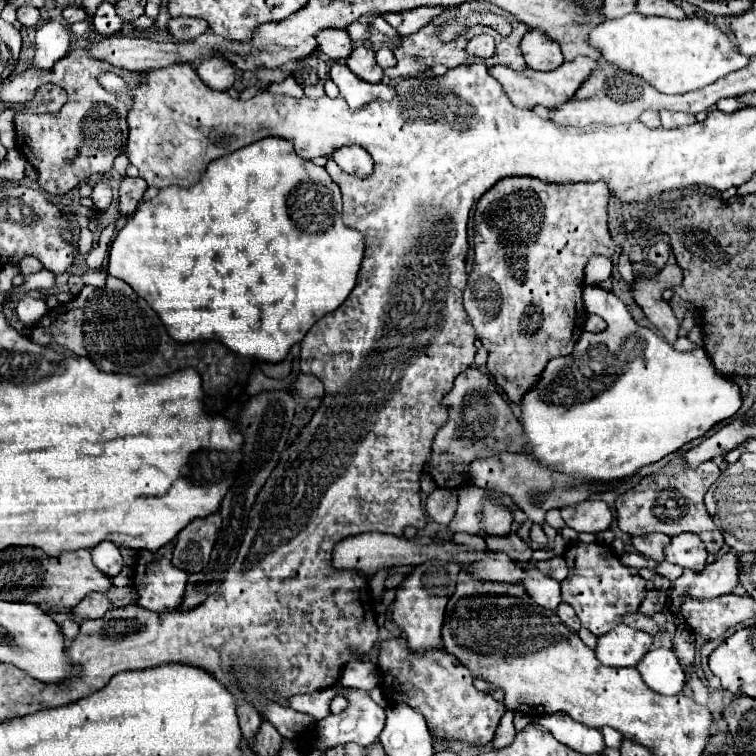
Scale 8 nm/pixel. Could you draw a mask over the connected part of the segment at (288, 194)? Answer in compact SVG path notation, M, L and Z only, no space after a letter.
M264 138L258 140L242 150L236 150L234 154L228 154L226 158L218 158L208 164L206 174L202 180L190 188L180 186L168 186L162 188L156 198L144 202L134 216L128 218L128 224L118 232L110 246L110 262L108 262L108 274L118 276L126 284L132 286L132 290L142 296L148 306L160 314L168 334L178 342L194 342L194 340L220 340L224 346L228 346L232 352L244 358L260 358L264 362L282 362L288 356L288 350L298 344L306 332L312 328L312 324L322 318L324 314L336 310L338 304L342 304L350 290L356 284L356 274L360 268L360 260L364 254L364 238L360 232L346 228L340 218L342 212L342 198L340 188L336 182L328 176L328 172L320 166L314 166L308 160L302 160L296 156L292 144L282 138Z

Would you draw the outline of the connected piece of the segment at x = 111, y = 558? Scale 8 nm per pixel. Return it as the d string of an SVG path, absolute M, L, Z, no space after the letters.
M102 540L98 546L94 546L92 550L92 560L96 564L98 570L102 570L104 574L108 576L116 576L120 570L122 570L122 556L120 556L120 550L114 542L108 542L108 540Z

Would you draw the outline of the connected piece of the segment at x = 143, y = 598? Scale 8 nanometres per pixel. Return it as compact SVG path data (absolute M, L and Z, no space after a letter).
M174 542L162 546L158 552L150 552L150 550L138 552L138 560L134 566L134 588L138 590L138 596L140 596L138 606L142 606L146 610L154 610L154 612L170 612L176 606L180 606L188 574L184 570L178 570L176 566L172 566L172 562L170 562L172 550L174 550Z

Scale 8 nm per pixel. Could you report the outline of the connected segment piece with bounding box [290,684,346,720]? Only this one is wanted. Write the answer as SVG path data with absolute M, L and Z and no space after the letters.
M336 684L336 686L330 686L326 690L316 690L316 692L310 692L310 694L298 694L298 696L290 698L290 708L304 712L304 714L310 714L316 720L320 720L320 718L330 714L332 698L336 694L344 694L344 690L346 690L344 686Z

